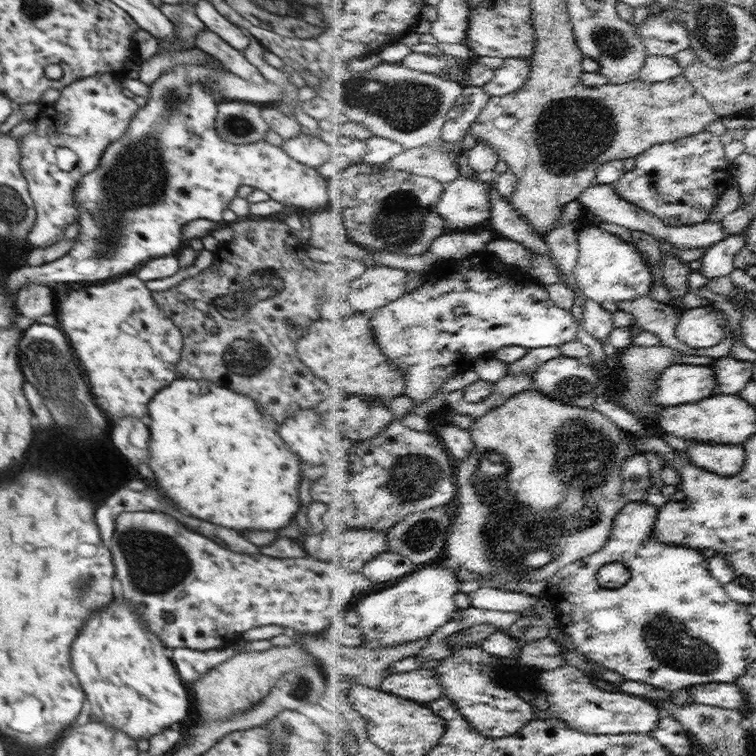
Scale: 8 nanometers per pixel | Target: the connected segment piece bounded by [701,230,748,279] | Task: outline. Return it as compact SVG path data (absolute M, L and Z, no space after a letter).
M748 230L738 233L738 235L736 233L728 235L722 242L716 243L708 249L701 258L702 273L710 279L730 276L737 269L736 256L746 246L748 246Z

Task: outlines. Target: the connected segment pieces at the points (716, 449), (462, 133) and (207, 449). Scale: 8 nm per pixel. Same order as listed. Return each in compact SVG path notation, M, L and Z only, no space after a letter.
M686 440L692 463L724 476L734 476L744 470L748 458L747 447L739 444L718 444Z
M466 86L464 94L446 121L443 138L452 143L464 142L468 131L472 129L474 122L484 112L492 97L485 87Z
M176 378L169 385L161 388L158 394L154 396L154 400L150 400L148 416L152 420L150 422L150 468L156 476L156 482L166 492L166 496L170 496L174 500L174 504L178 508L188 510L192 516L208 520L208 522L218 524L218 526L236 526L234 530L250 530L250 528L276 530L286 527L290 520L294 520L301 506L308 501L310 493L304 490L302 486L300 457L286 448L282 437L278 434L279 424L276 424L276 421L270 415L263 413L262 409L258 409L258 404L254 399L250 399L250 395L234 392L206 379Z

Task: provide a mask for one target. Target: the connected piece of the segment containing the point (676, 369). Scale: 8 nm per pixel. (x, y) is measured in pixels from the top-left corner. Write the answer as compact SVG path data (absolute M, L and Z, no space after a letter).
M673 364L664 376L660 378L660 388L654 394L654 401L659 406L670 407L680 406L682 404L697 403L698 401L710 398L717 394L718 391L718 369L710 365L697 364Z

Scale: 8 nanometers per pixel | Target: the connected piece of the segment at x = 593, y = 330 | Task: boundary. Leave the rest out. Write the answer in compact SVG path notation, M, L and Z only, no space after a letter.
M588 298L584 304L584 314L578 318L590 335L602 342L611 343L611 333L616 330L615 314L606 310L600 301Z

